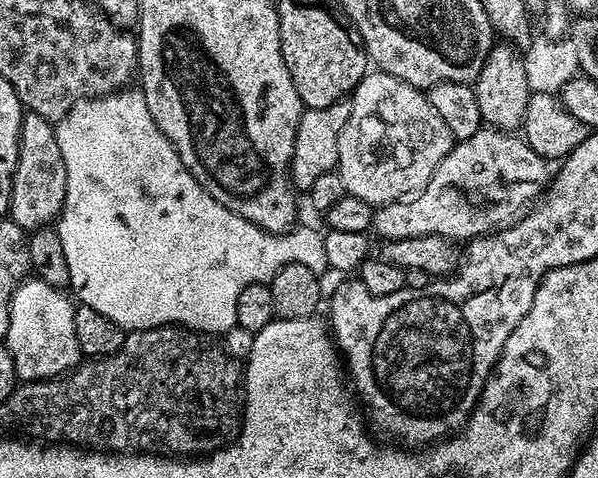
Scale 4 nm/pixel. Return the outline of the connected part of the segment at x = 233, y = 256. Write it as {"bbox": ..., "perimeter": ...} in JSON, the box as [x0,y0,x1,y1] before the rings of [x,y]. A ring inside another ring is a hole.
{"bbox":[55,87,327,335],"perimeter":[[[126,87],[116,93],[108,93],[106,97],[91,97],[87,101],[77,101],[71,107],[71,111],[67,111],[65,118],[56,122],[55,128],[59,139],[59,151],[67,167],[67,191],[63,199],[61,215],[55,222],[55,228],[63,243],[63,255],[67,259],[68,288],[73,289],[72,296],[80,304],[95,307],[99,315],[107,315],[111,323],[120,325],[122,329],[136,331],[184,327],[206,335],[224,335],[237,324],[236,303],[245,287],[272,281],[279,270],[291,263],[303,263],[303,267],[311,267],[311,271],[315,271],[318,275],[326,272],[327,251],[323,251],[325,239],[320,232],[317,234],[313,229],[294,227],[287,233],[268,233],[255,227],[255,223],[235,215],[235,211],[227,211],[223,203],[211,199],[211,195],[207,195],[207,191],[194,179],[191,171],[185,168],[183,159],[179,159],[179,151],[175,151],[171,139],[167,139],[167,135],[159,131],[155,119],[151,119],[151,111],[147,111],[145,94],[140,88]]]}

